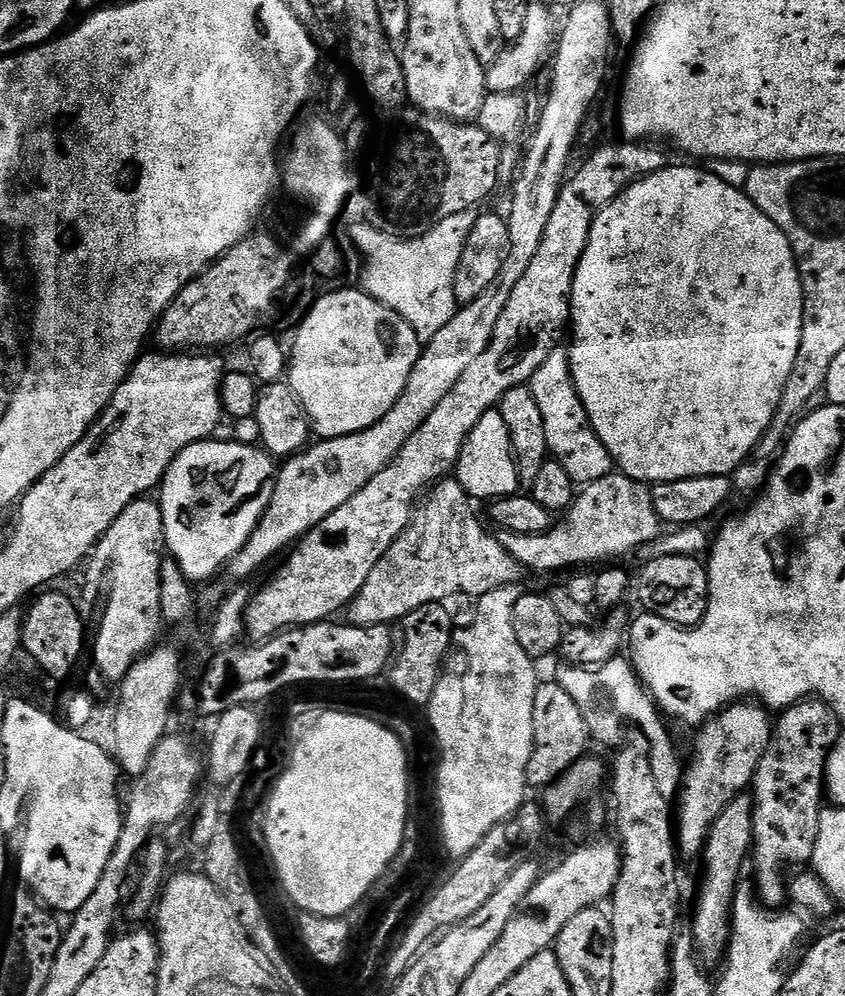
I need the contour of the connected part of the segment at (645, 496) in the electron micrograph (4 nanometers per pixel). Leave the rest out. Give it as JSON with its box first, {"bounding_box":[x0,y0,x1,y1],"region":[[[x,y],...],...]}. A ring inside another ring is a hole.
{"bounding_box":[498,474,662,572],"region":[[[623,474],[598,478],[598,482],[583,485],[561,520],[564,521],[561,524],[559,521],[549,532],[514,534],[501,531],[498,539],[525,570],[560,572],[563,568],[576,568],[579,564],[596,564],[611,556],[639,553],[642,546],[660,539],[662,535],[662,521],[652,501],[651,487]]]}

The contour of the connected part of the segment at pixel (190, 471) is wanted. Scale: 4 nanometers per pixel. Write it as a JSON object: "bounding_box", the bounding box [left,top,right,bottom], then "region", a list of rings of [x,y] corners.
{"bounding_box":[158,416,278,582],"region":[[[255,416],[235,420],[232,427],[240,444],[209,438],[186,446],[174,458],[158,488],[167,551],[191,582],[212,580],[231,565],[254,534],[274,494],[278,468],[273,457],[248,445],[260,439]]]}

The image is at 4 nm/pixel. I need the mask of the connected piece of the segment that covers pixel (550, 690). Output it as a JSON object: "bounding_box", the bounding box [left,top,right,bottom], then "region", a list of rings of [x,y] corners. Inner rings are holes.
{"bounding_box":[526,682,593,790],"region":[[[555,682],[541,683],[536,689],[534,726],[534,750],[526,766],[528,786],[532,790],[543,784],[555,785],[561,776],[565,776],[579,760],[584,759],[589,751],[588,742],[593,739],[592,732],[587,728],[586,718],[578,708],[578,702],[574,702],[574,698],[570,698],[570,694],[566,694],[566,690],[562,690],[562,686]]]}

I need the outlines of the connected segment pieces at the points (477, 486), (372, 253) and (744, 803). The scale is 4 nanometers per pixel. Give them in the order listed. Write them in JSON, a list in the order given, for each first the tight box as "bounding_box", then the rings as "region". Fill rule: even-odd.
[{"bounding_box":[454,410,522,502],"region":[[[498,410],[487,412],[478,418],[478,426],[470,430],[462,446],[454,476],[460,479],[461,486],[476,500],[495,502],[504,496],[515,496],[521,491],[522,481],[516,468],[516,456],[512,452],[510,430],[506,430],[506,422],[502,422],[502,414]]]},{"bounding_box":[352,211,476,342],"region":[[[475,211],[450,214],[450,218],[442,218],[442,222],[424,235],[413,236],[410,240],[387,236],[369,224],[353,223],[352,244],[364,259],[364,269],[360,272],[363,291],[399,314],[422,342],[432,340],[458,310],[454,274],[476,218]]]},{"bounding_box":[690,795,756,961],"region":[[[751,795],[735,796],[724,807],[720,817],[712,824],[712,833],[702,853],[704,859],[704,881],[700,884],[700,897],[696,900],[696,913],[692,916],[690,934],[705,961],[716,960],[725,955],[732,943],[732,921],[738,903],[736,891],[744,876],[744,863],[749,863],[753,851],[754,814],[756,801]]]}]

